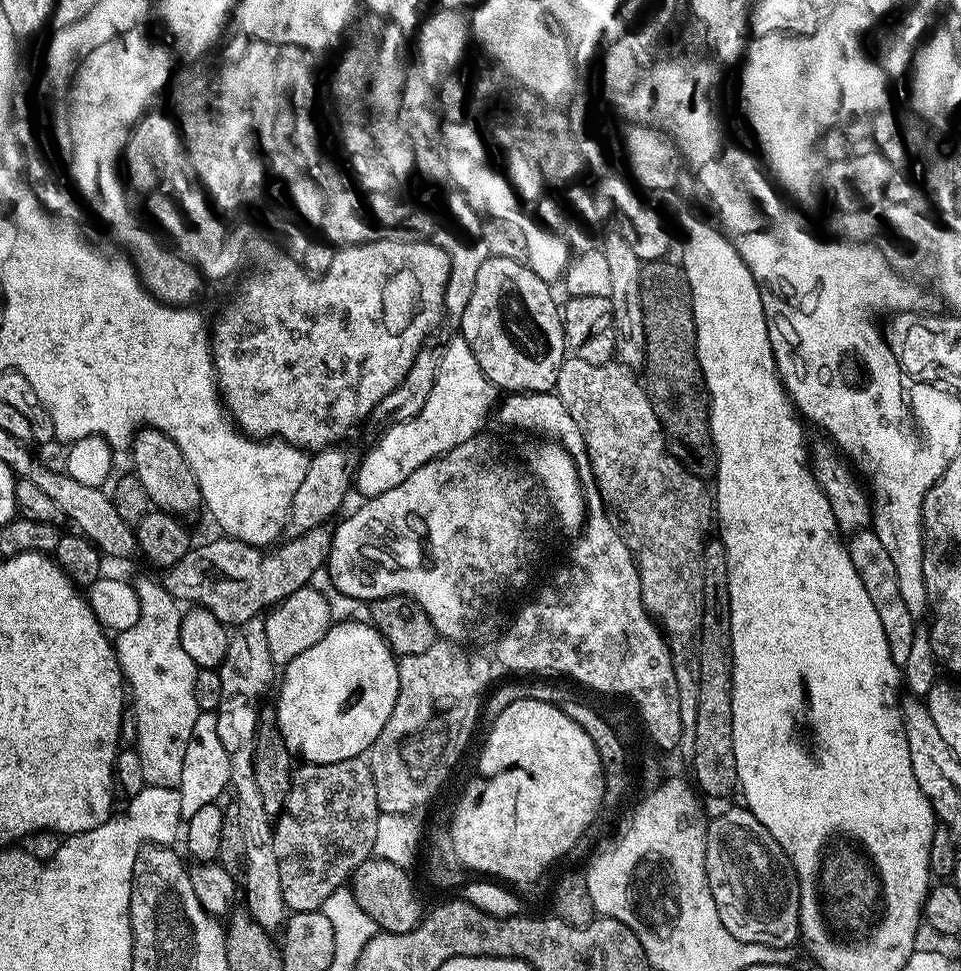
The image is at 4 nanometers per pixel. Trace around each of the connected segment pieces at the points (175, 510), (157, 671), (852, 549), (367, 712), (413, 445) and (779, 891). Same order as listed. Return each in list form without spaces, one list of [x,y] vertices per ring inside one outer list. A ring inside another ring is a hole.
[[[141,427],[131,439],[131,452],[133,468],[131,471],[142,486],[142,490],[148,495],[149,505],[153,509],[171,512],[174,516],[184,518],[187,517],[187,512],[201,507],[198,482],[180,447],[165,432],[160,432],[157,428]]]
[[[140,576],[131,581],[133,590],[140,599],[138,620],[130,629],[115,637],[114,647],[120,663],[120,672],[124,683],[130,689],[130,712],[136,721],[135,755],[140,755],[140,772],[144,775],[143,783],[153,788],[177,789],[182,782],[182,766],[185,761],[186,744],[193,733],[195,719],[201,713],[197,702],[194,702],[194,680],[197,666],[182,650],[180,641],[181,605],[172,597],[159,579],[151,580]]]
[[[871,530],[851,533],[846,547],[850,562],[854,562],[854,570],[858,570],[858,578],[862,578],[862,586],[866,586],[866,594],[870,594],[870,602],[874,602],[874,610],[878,610],[878,624],[886,636],[890,658],[897,666],[902,666],[910,655],[910,642],[918,628],[912,625],[915,624],[914,617],[908,613],[902,596],[898,594],[898,582],[890,554],[886,554],[886,546],[878,542],[875,532]]]
[[[344,620],[333,623],[328,633],[310,650],[302,650],[298,658],[283,665],[284,677],[279,677],[280,693],[276,696],[276,724],[288,751],[301,761],[310,764],[329,764],[342,762],[355,756],[363,757],[372,747],[372,743],[382,734],[390,710],[398,698],[398,660],[383,636],[372,627],[371,623],[359,624],[356,620]]]
[[[456,334],[454,338],[445,346],[444,350],[439,353],[436,361],[436,373],[433,378],[433,386],[430,388],[430,394],[425,400],[416,415],[406,421],[393,423],[387,430],[379,433],[380,441],[369,450],[364,456],[364,461],[360,464],[360,469],[354,472],[354,488],[361,492],[361,497],[371,498],[398,486],[398,482],[406,482],[418,466],[422,466],[430,460],[436,459],[437,456],[443,456],[454,446],[458,446],[467,440],[475,440],[481,435],[480,427],[483,426],[494,404],[484,400],[481,404],[472,404],[472,396],[468,393],[468,388],[463,384],[464,376],[477,375],[478,369],[475,365],[476,359],[469,350],[469,346],[464,341],[464,337]]]
[[[747,807],[728,808],[720,812],[704,828],[706,846],[706,878],[710,894],[718,910],[722,925],[742,943],[758,943],[771,948],[792,948],[800,939],[799,895],[794,894],[790,868],[784,851],[774,842],[772,835],[754,818]]]

